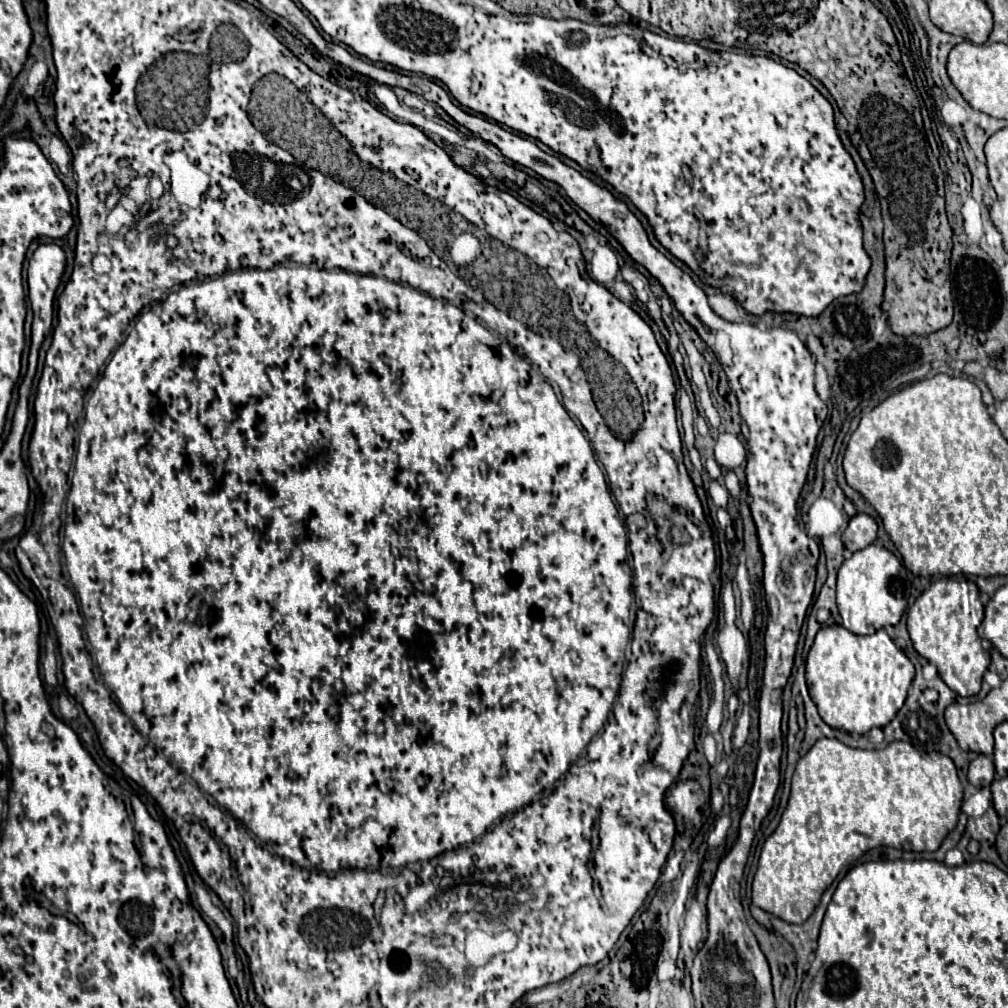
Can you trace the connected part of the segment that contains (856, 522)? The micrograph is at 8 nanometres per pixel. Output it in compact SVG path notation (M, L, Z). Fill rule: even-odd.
M856 514L854 518L850 518L850 524L842 534L842 542L850 552L858 552L876 540L876 532L878 524L872 516Z

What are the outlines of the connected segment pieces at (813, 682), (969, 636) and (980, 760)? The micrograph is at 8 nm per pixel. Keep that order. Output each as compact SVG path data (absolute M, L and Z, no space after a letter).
M838 624L824 626L818 630L816 640L806 658L808 692L822 720L832 728L854 734L868 734L872 728L886 726L904 704L912 678L914 678L914 664L906 658L906 654L900 648L896 648L886 630L878 630L870 636L858 636Z
M940 578L908 610L908 632L916 652L932 662L938 668L938 676L964 698L980 692L982 676L990 664L990 656L976 632L982 614L972 614L972 604L966 578Z
M978 754L972 762L970 762L970 770L968 770L968 782L974 784L976 788L988 788L994 780L994 762L990 756Z

